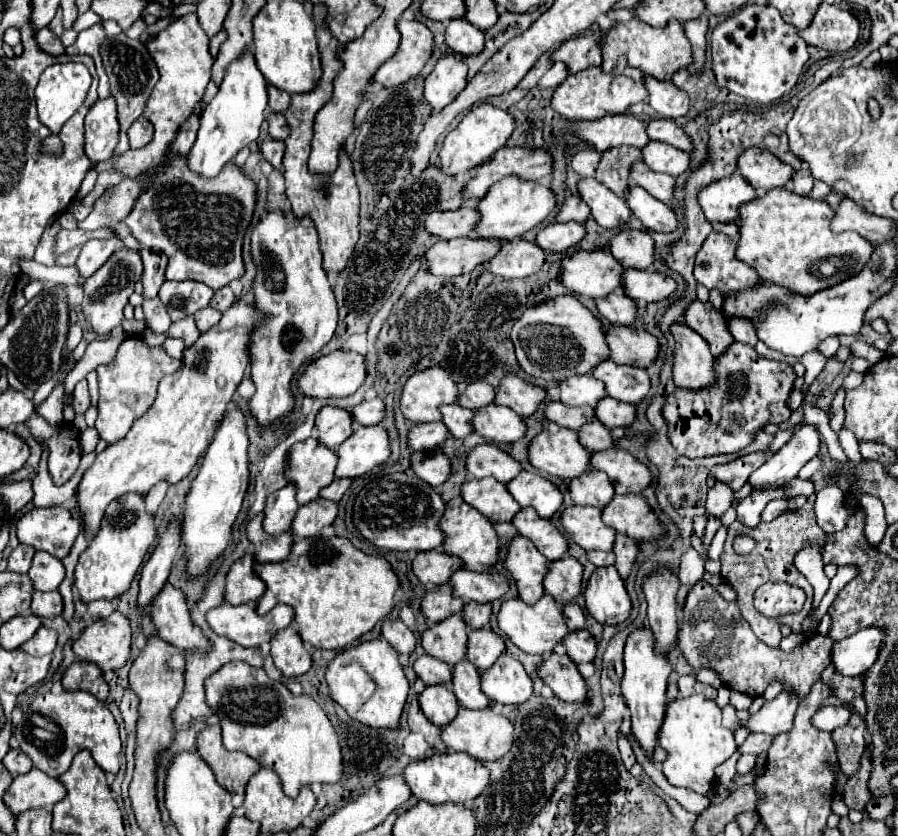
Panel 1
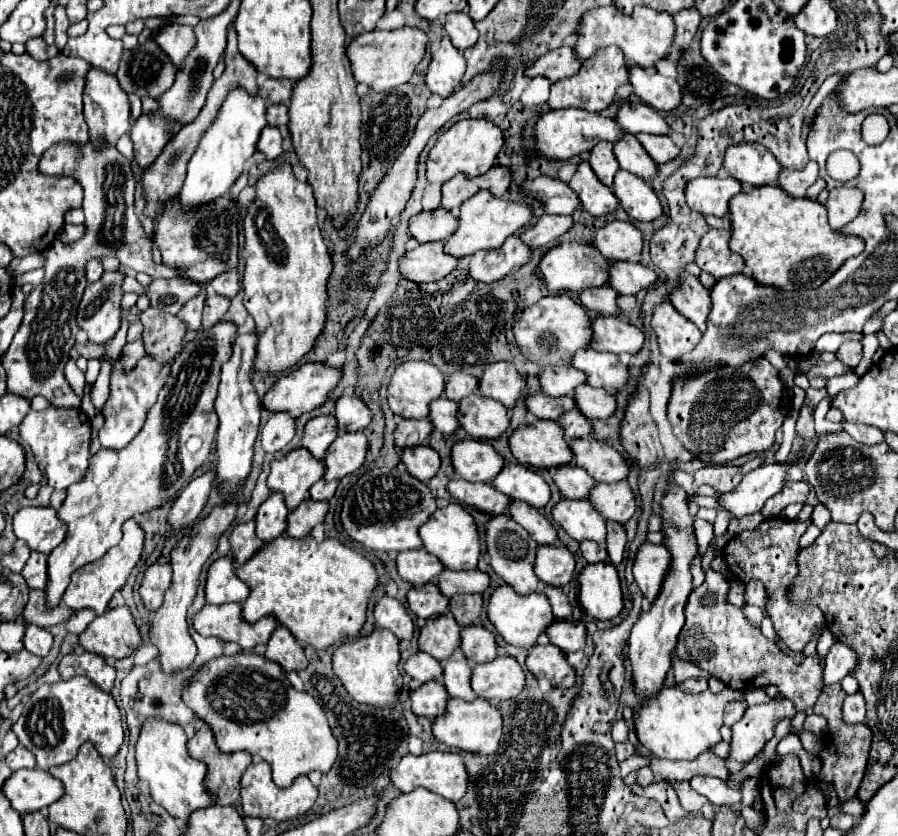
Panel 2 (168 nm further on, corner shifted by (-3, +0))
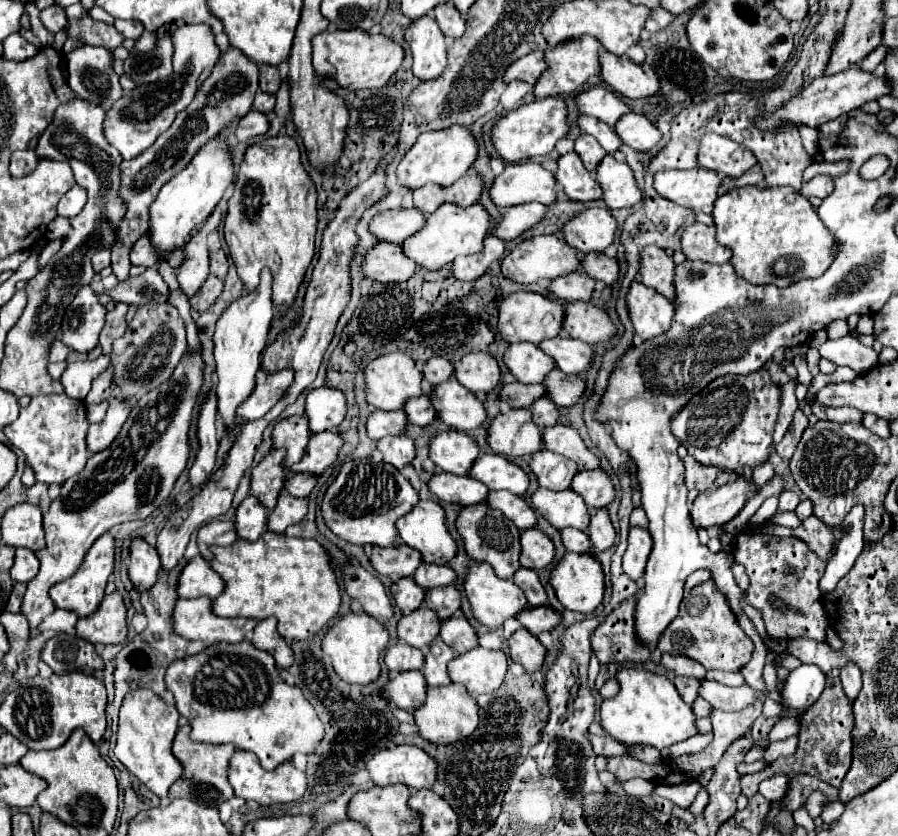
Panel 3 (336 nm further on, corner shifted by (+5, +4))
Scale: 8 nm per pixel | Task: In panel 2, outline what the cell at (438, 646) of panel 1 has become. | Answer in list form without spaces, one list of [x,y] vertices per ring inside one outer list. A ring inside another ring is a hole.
[[[445,612],[425,620],[423,628],[419,630],[417,646],[421,652],[433,656],[435,660],[445,660],[459,648],[459,640],[461,626],[455,622],[451,612]]]

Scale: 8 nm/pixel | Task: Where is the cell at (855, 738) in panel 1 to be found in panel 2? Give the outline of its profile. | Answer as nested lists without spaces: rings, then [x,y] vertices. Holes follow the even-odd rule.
[[[855,692],[855,694],[851,694],[851,696],[845,698],[843,720],[847,724],[865,722],[865,700],[863,700],[863,694],[861,692]]]

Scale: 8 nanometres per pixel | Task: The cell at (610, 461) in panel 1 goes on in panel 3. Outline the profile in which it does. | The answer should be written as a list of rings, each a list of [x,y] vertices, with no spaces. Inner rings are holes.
[[[549,426],[543,430],[543,446],[573,460],[581,470],[597,470],[601,460],[585,446],[579,432],[571,426]]]

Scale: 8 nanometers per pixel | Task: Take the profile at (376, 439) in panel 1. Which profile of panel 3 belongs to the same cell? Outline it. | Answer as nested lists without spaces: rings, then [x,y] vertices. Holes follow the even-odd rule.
[[[319,432],[313,434],[305,456],[291,466],[291,472],[309,472],[309,474],[323,474],[337,458],[339,450],[345,444],[339,432]]]

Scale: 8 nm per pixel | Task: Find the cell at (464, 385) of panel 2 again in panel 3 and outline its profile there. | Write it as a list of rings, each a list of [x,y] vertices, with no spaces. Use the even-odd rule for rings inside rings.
[[[431,358],[423,370],[423,376],[425,380],[431,384],[431,386],[439,386],[443,382],[447,382],[451,376],[455,374],[455,368],[449,360],[445,358]]]

